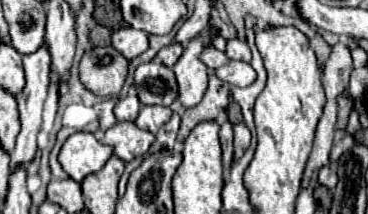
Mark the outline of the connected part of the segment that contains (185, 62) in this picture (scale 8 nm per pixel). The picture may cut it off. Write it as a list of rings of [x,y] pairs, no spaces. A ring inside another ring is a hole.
[[[204,30],[198,34],[194,40],[190,40],[184,48],[184,54],[178,58],[174,64],[174,74],[178,82],[178,102],[190,110],[202,96],[206,94],[206,84],[208,84],[208,68],[200,62],[198,54],[210,44],[210,36],[214,36],[214,30]]]

